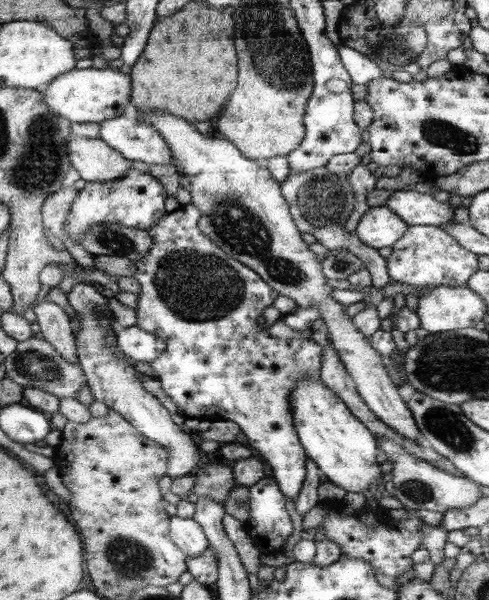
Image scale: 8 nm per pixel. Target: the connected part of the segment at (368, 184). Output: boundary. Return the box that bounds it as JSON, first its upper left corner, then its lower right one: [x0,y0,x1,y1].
[345,164,376,232]

